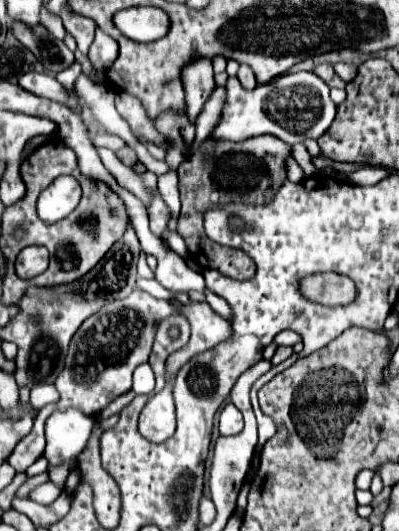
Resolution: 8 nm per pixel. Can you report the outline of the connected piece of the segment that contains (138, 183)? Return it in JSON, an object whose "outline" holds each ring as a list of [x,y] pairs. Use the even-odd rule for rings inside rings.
{"outline":[[[100,147],[98,153],[100,153],[100,157],[102,157],[106,169],[118,179],[118,183],[124,185],[124,187],[128,187],[128,191],[136,193],[136,197],[142,197],[144,205],[148,207],[152,195],[158,192],[156,173],[146,171],[146,173],[140,175],[140,173],[132,171],[132,169],[126,167],[126,165],[124,165],[124,163],[122,163],[110,149]]]}

